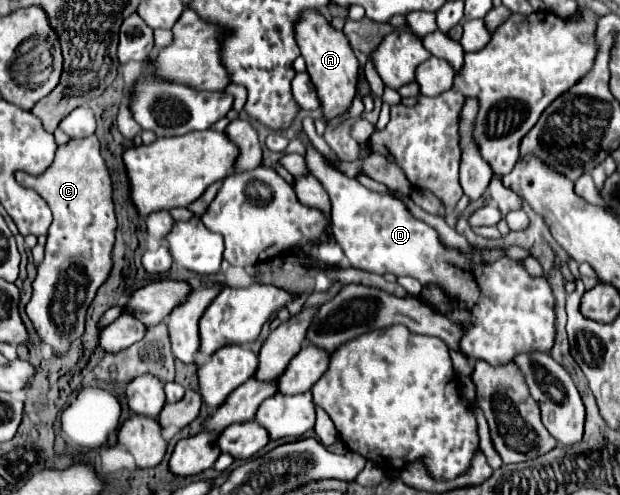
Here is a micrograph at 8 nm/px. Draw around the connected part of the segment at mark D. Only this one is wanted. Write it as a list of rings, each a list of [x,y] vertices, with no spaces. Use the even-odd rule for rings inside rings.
[[[306,136],[302,140],[306,144],[308,170],[330,196],[332,234],[350,266],[374,274],[414,276],[422,286],[438,284],[450,298],[458,298],[458,310],[448,314],[448,318],[466,324],[460,348],[472,360],[482,358],[488,364],[506,364],[518,352],[550,350],[554,342],[554,296],[544,278],[528,276],[522,266],[508,258],[494,264],[472,264],[460,252],[442,246],[436,230],[414,218],[402,202],[366,190],[358,180],[326,164]]]

